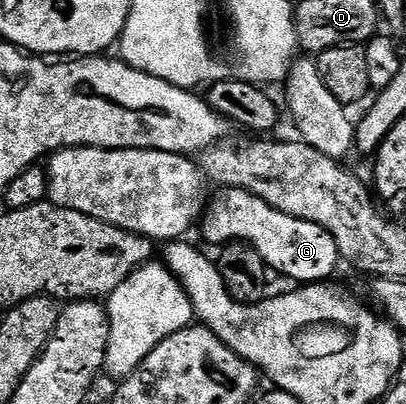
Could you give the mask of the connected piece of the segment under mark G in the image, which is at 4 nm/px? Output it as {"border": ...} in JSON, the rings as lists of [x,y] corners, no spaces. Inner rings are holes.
{"border":[[[224,187],[216,193],[209,198],[198,227],[206,242],[216,247],[233,242],[250,244],[269,270],[284,273],[300,285],[327,282],[334,277],[340,256],[332,235],[322,226],[280,213],[247,190]]]}

